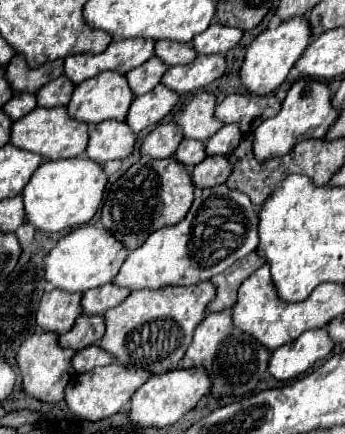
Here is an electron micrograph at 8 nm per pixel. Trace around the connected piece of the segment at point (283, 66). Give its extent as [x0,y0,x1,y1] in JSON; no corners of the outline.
[240,16,310,96]

